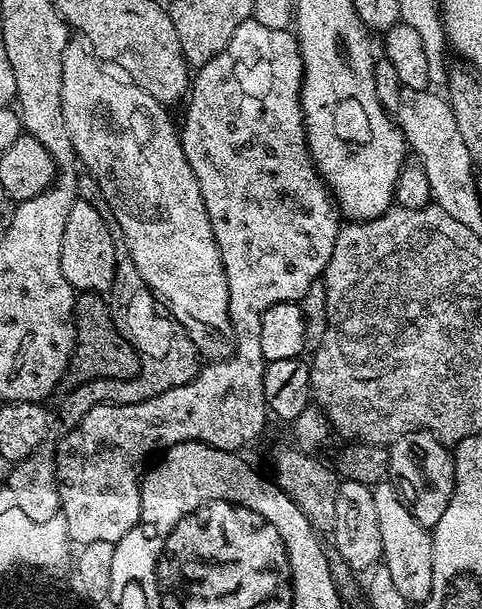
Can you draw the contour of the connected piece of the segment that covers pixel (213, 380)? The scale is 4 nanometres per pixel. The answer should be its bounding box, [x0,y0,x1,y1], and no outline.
[57,18,340,546]

